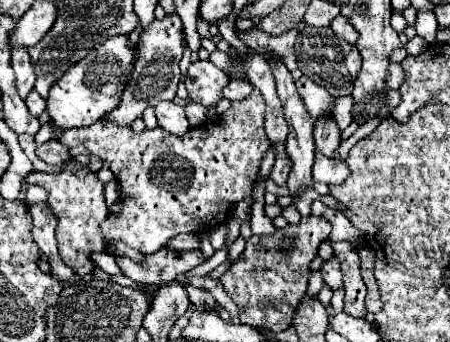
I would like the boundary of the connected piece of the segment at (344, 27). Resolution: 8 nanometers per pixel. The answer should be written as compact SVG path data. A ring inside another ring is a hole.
M337 16L337 18L331 22L331 30L333 30L339 38L347 40L349 44L355 44L355 42L357 42L357 30L349 24L349 20L347 20L345 16Z

